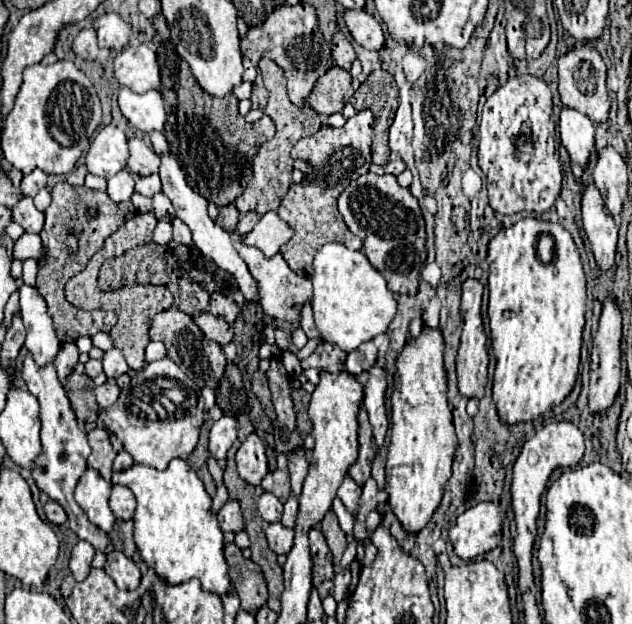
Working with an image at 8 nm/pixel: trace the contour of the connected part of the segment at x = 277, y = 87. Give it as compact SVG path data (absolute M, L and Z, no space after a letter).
M260 59L258 63L262 77L264 77L264 87L270 91L264 113L276 123L276 135L270 141L264 141L258 147L256 159L252 163L252 179L248 183L248 187L244 189L244 193L234 201L234 205L238 207L240 213L248 213L248 211L256 211L260 215L278 209L282 197L288 193L288 187L292 183L290 175L292 175L292 157L290 157L290 149L302 139L308 137L312 133L316 133L320 129L320 117L316 111L312 111L310 107L296 107L294 103L290 103L288 95L286 95L286 79L282 69L270 61L270 59Z

